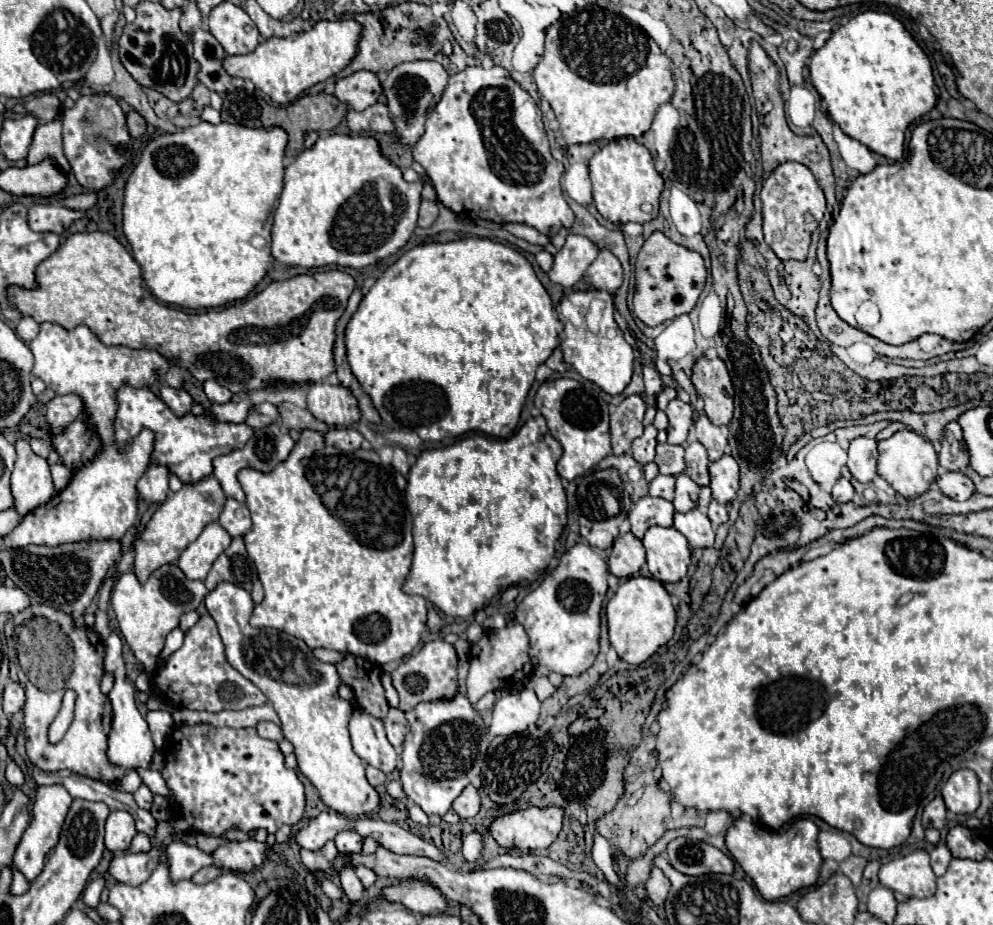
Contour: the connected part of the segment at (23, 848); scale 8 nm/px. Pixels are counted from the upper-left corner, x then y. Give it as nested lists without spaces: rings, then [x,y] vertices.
[[[60,783],[38,785],[36,799],[32,805],[32,821],[30,821],[28,829],[24,831],[20,845],[18,845],[14,859],[12,859],[12,869],[20,871],[26,877],[26,881],[34,881],[40,875],[40,871],[44,869],[44,859],[58,843],[58,835],[60,835],[60,829],[62,829],[62,823],[64,823],[64,817],[68,813],[70,803],[72,803],[72,797],[64,785],[60,785]]]

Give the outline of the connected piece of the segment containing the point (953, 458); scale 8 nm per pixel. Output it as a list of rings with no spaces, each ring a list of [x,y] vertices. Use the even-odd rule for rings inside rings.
[[[950,421],[944,427],[944,437],[942,437],[940,445],[942,447],[938,453],[938,461],[940,461],[942,469],[962,471],[968,465],[968,451],[964,447],[962,431],[960,431],[960,425],[956,421]]]

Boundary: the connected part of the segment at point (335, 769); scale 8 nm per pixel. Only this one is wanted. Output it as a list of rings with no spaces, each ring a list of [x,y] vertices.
[[[218,583],[216,589],[204,597],[204,603],[218,625],[228,663],[240,675],[250,679],[274,705],[282,721],[284,739],[294,745],[298,771],[306,775],[310,783],[320,791],[324,805],[344,817],[378,813],[380,795],[368,783],[364,763],[354,753],[350,743],[348,721],[354,707],[338,695],[342,679],[336,665],[316,659],[312,649],[302,639],[270,627],[250,627],[248,619],[254,603],[250,593],[234,583]]]

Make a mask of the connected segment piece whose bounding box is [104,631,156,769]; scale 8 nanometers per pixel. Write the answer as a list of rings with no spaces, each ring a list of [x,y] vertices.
[[[112,631],[110,637],[104,641],[106,645],[106,657],[104,657],[104,669],[114,673],[116,681],[114,681],[114,689],[108,693],[110,701],[112,701],[112,729],[108,735],[108,761],[112,765],[124,767],[124,769],[150,769],[152,757],[156,753],[156,747],[150,739],[150,731],[148,731],[148,723],[146,719],[140,715],[140,711],[134,705],[134,685],[126,683],[126,669],[124,669],[124,661],[122,661],[122,641],[120,637]]]

